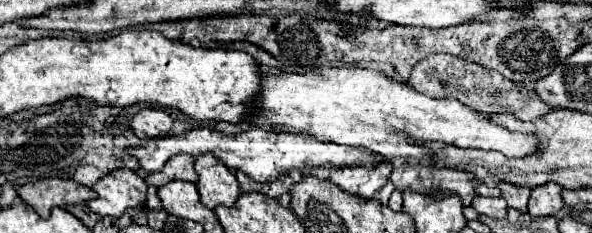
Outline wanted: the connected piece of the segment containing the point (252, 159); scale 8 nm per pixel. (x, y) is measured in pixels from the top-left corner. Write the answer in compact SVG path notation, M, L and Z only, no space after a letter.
M197 127L197 129L189 130L182 135L167 135L167 137L159 137L157 143L147 143L145 147L129 147L127 155L133 155L135 159L139 159L141 167L149 173L159 171L165 161L173 155L179 153L189 153L193 157L203 155L203 153L213 153L215 157L219 157L231 171L243 171L247 177L251 177L253 181L259 183L269 183L269 181L277 181L281 177L287 175L287 171L291 169L311 169L311 167L319 167L319 165L331 165L331 167L375 167L381 165L389 159L385 159L379 153L373 153L365 147L353 147L353 145L337 145L331 141L319 141L313 135L307 133L273 133L273 131L265 131L261 127L253 127L249 131L237 133L237 135L225 135L217 129L211 127Z

